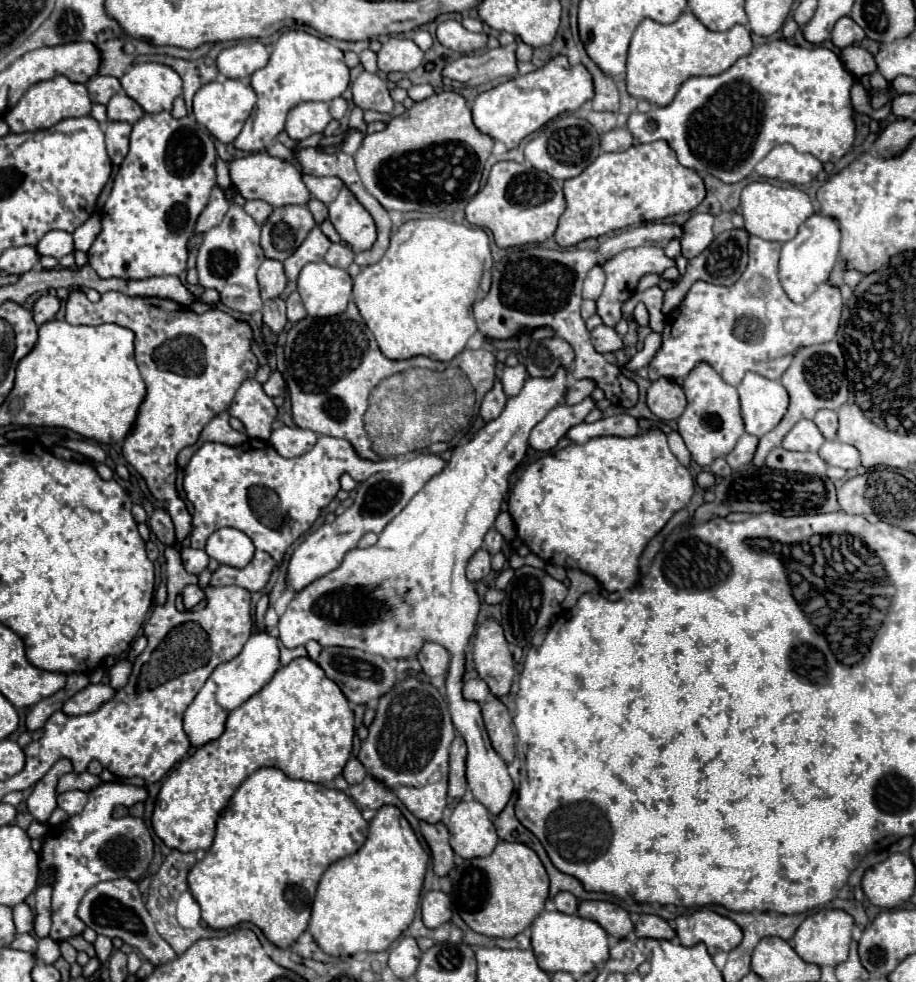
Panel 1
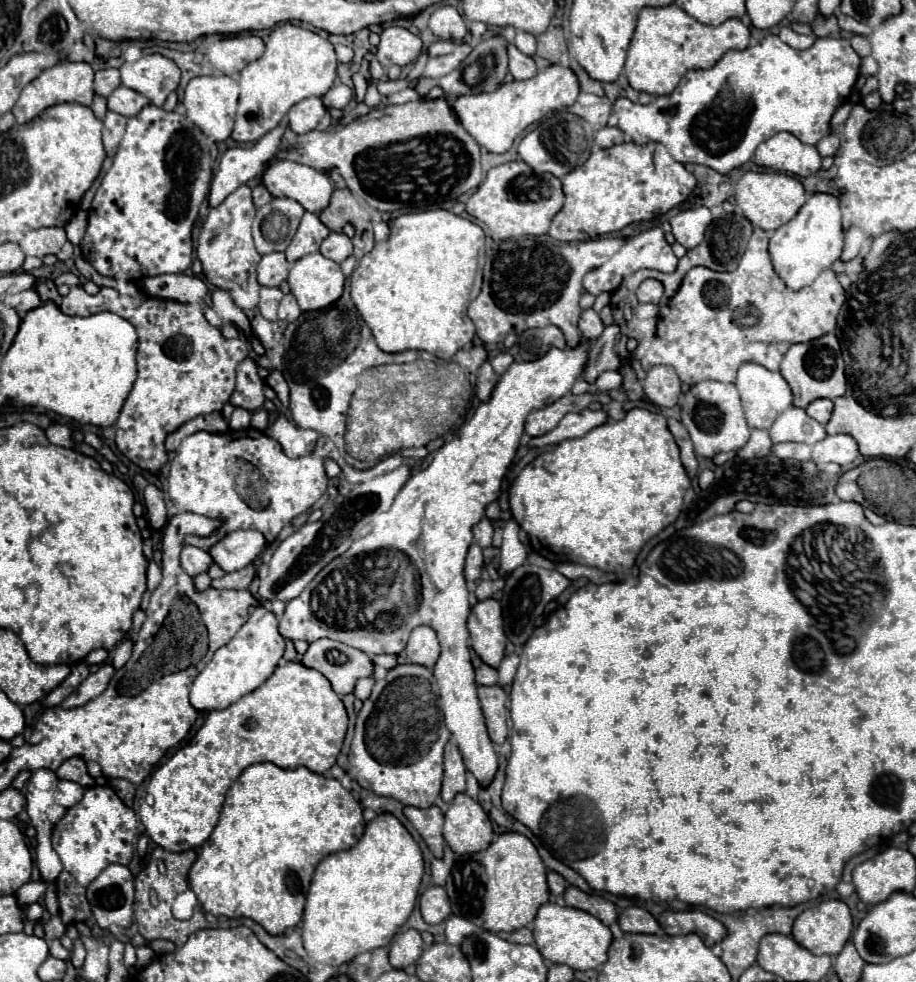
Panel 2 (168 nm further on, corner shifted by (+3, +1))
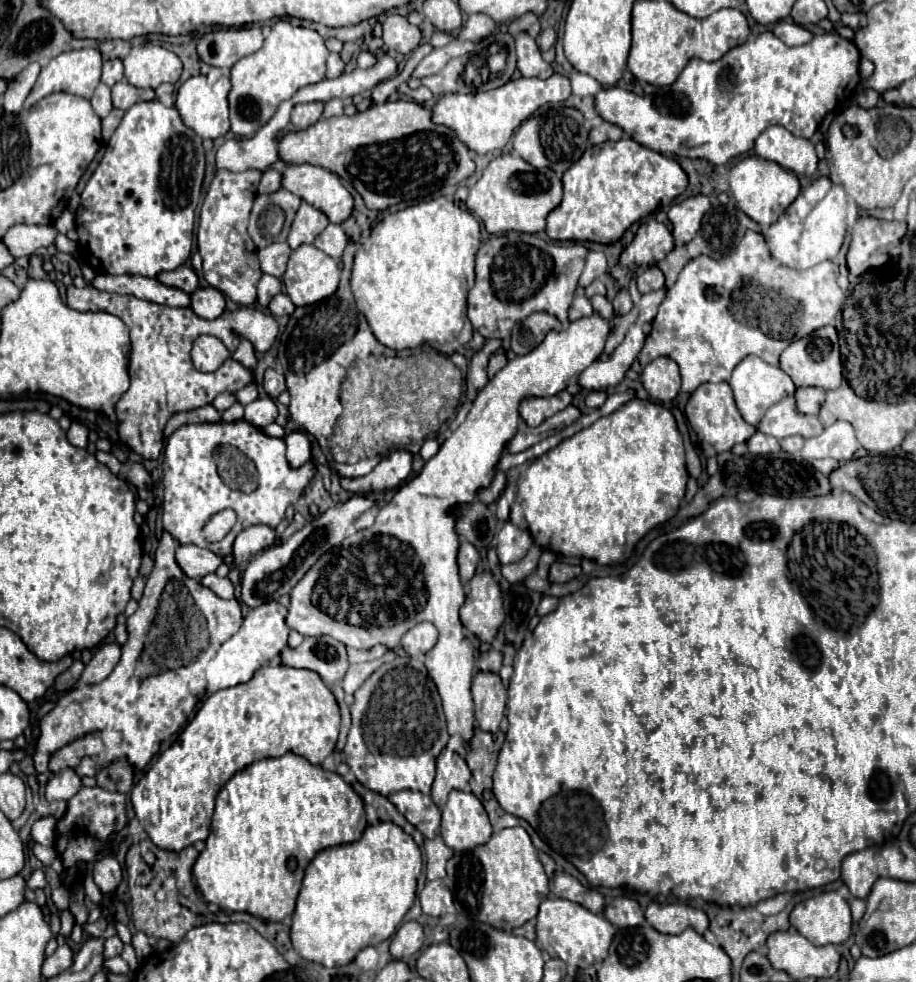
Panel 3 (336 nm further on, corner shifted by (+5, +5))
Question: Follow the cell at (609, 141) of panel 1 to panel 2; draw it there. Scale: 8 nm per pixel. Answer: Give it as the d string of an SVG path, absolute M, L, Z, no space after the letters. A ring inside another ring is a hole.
M604 127L596 133L596 145L606 149L606 147L612 147L612 145L620 145L624 143L624 133L618 129L618 127Z

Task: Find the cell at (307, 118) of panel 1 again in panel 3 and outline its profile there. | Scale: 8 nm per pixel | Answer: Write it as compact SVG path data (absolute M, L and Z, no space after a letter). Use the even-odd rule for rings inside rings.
M302 103L292 109L292 123L296 129L306 129L308 125L316 123L322 117L324 105L322 103Z

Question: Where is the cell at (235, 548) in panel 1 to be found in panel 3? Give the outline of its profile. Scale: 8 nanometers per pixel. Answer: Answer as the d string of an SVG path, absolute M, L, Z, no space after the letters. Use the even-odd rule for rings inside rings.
M254 525L244 529L234 541L234 567L244 567L256 553L278 543L280 535L268 525Z

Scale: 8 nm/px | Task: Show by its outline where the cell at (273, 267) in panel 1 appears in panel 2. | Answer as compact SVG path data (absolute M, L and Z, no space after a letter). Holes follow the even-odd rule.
M268 253L258 263L258 283L262 287L280 287L288 277L290 265L284 253Z

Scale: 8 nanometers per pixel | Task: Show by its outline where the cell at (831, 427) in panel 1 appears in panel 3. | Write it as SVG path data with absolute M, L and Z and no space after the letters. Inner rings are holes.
M798 387L794 397L796 397L796 409L800 413L816 415L820 405L824 403L824 389L820 389L820 387Z

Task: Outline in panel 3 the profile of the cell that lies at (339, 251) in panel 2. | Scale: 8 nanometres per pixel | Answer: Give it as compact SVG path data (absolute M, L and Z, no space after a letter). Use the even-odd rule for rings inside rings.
M330 223L330 225L314 239L314 245L316 245L320 251L328 253L328 255L330 255L332 259L336 259L336 261L342 257L346 243L348 243L348 237L346 237L342 225L336 225L336 223Z

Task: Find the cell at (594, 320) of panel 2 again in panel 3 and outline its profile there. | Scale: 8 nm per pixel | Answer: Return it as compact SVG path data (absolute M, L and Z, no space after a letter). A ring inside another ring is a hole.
M576 293L576 295L574 295L574 301L572 301L570 309L568 309L568 319L570 319L570 321L576 321L576 319L588 317L588 315L592 315L592 313L594 313L594 309L592 309L590 299L588 299L584 293Z

